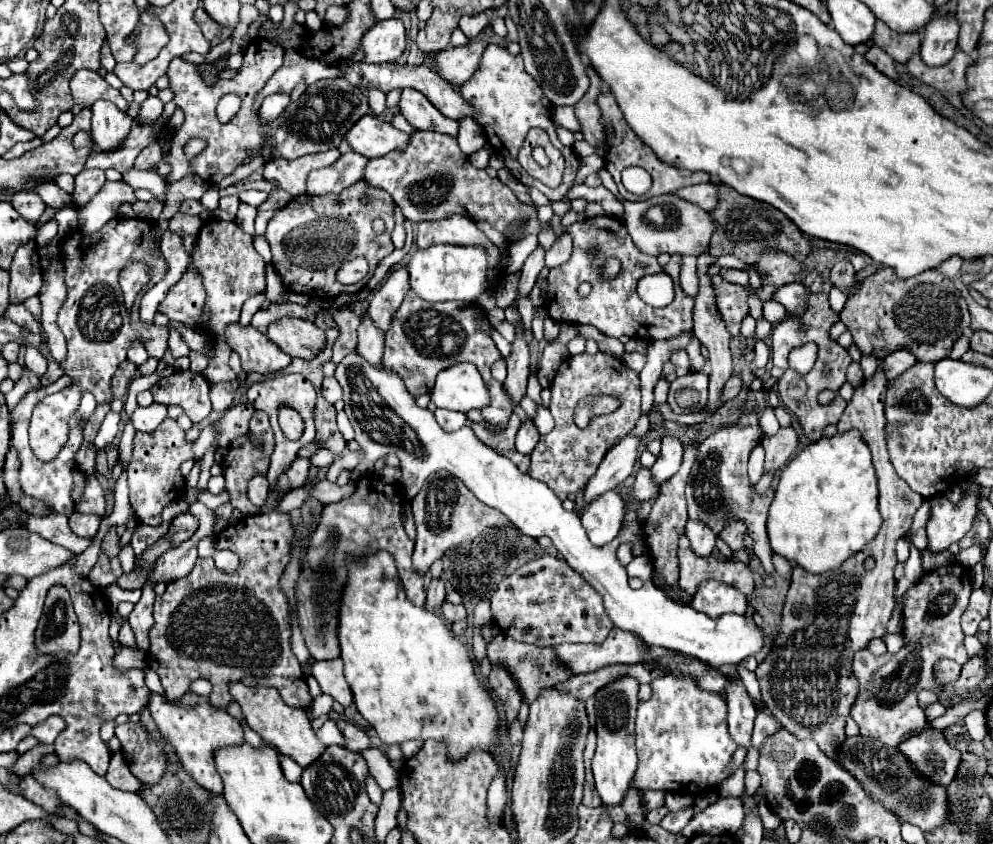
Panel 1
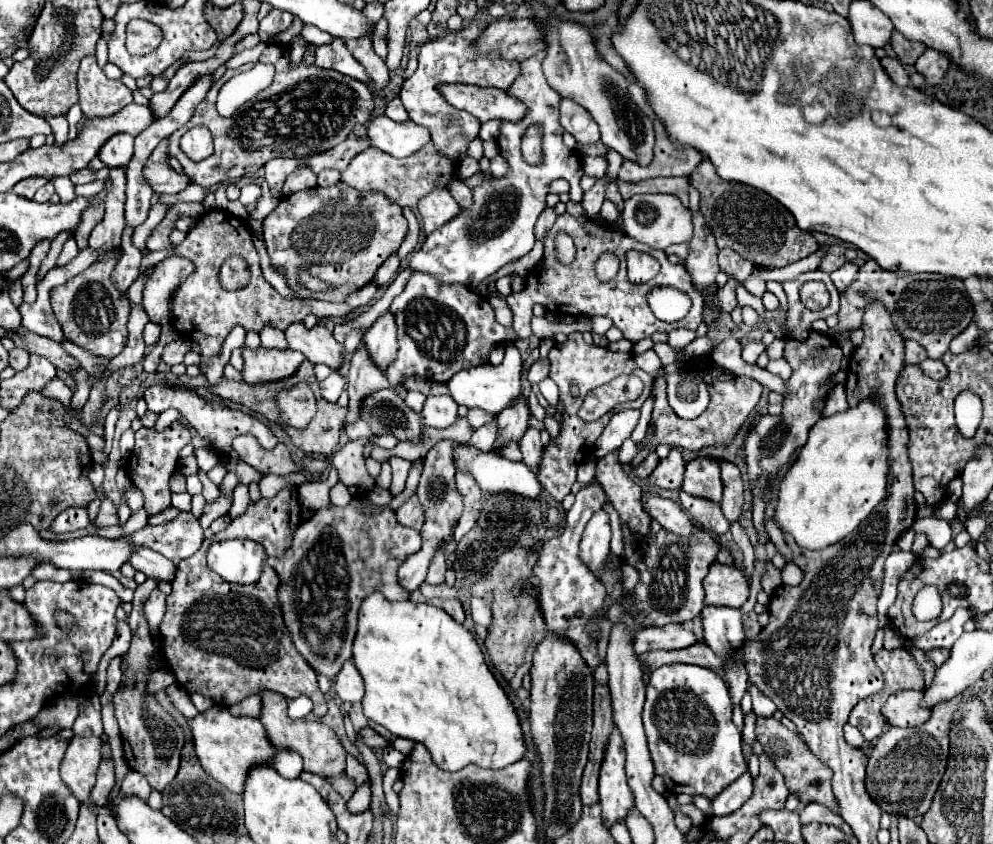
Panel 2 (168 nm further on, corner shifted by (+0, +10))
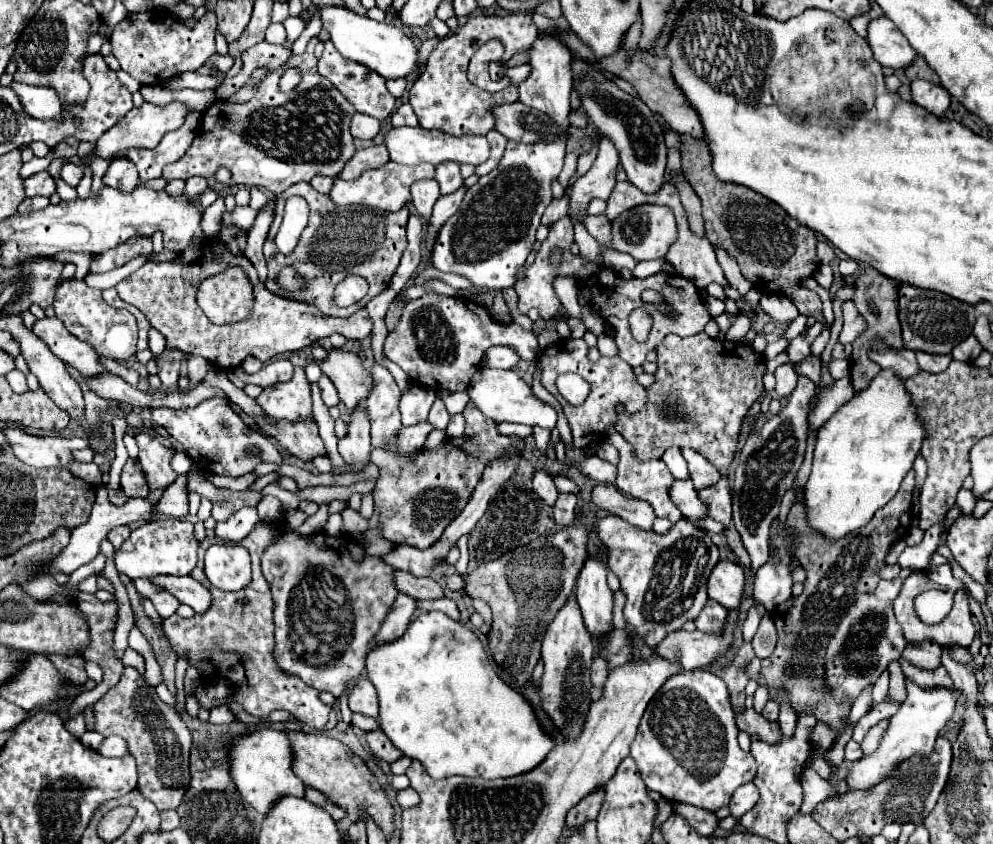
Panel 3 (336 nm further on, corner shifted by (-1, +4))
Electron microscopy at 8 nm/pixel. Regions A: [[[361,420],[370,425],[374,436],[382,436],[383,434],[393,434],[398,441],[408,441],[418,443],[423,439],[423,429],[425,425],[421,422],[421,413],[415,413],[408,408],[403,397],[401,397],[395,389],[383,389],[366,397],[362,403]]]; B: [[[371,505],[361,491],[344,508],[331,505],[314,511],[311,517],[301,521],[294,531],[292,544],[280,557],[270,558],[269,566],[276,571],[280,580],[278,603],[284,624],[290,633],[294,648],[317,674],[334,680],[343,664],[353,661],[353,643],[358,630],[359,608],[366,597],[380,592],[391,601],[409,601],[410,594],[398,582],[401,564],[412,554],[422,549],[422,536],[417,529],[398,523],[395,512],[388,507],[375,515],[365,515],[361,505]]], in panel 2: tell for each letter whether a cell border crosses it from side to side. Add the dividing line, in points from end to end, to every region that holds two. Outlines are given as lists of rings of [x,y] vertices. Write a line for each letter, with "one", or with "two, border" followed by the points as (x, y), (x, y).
A: one
B: one

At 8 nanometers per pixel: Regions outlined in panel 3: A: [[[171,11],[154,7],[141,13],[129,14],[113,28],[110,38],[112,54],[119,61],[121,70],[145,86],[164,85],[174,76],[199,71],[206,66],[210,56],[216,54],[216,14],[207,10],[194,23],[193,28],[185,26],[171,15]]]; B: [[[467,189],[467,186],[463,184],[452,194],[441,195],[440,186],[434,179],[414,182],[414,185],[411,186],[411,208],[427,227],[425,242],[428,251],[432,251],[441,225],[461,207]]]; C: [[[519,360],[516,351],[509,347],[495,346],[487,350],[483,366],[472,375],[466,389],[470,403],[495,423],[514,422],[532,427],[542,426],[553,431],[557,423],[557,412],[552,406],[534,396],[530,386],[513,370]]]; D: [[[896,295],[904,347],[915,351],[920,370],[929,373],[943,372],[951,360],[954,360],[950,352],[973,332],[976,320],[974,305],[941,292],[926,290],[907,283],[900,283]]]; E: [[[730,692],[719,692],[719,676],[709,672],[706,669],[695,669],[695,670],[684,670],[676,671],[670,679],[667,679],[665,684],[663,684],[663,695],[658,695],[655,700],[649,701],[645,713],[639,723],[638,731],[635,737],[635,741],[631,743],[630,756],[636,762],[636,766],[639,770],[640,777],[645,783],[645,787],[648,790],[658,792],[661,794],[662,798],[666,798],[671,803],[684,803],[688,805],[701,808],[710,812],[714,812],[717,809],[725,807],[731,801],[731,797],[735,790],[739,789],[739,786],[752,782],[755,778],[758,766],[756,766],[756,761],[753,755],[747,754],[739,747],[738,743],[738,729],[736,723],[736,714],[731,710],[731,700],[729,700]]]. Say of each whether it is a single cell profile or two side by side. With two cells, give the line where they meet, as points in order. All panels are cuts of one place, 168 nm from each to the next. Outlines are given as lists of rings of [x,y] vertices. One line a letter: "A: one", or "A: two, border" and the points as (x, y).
A: one
B: two, border (442, 195), (436, 200), (432, 208), (429, 224), (426, 226)
C: two, border (483, 366), (498, 368), (512, 369)
D: two, border (915, 351), (918, 349), (933, 354), (949, 354)
E: one

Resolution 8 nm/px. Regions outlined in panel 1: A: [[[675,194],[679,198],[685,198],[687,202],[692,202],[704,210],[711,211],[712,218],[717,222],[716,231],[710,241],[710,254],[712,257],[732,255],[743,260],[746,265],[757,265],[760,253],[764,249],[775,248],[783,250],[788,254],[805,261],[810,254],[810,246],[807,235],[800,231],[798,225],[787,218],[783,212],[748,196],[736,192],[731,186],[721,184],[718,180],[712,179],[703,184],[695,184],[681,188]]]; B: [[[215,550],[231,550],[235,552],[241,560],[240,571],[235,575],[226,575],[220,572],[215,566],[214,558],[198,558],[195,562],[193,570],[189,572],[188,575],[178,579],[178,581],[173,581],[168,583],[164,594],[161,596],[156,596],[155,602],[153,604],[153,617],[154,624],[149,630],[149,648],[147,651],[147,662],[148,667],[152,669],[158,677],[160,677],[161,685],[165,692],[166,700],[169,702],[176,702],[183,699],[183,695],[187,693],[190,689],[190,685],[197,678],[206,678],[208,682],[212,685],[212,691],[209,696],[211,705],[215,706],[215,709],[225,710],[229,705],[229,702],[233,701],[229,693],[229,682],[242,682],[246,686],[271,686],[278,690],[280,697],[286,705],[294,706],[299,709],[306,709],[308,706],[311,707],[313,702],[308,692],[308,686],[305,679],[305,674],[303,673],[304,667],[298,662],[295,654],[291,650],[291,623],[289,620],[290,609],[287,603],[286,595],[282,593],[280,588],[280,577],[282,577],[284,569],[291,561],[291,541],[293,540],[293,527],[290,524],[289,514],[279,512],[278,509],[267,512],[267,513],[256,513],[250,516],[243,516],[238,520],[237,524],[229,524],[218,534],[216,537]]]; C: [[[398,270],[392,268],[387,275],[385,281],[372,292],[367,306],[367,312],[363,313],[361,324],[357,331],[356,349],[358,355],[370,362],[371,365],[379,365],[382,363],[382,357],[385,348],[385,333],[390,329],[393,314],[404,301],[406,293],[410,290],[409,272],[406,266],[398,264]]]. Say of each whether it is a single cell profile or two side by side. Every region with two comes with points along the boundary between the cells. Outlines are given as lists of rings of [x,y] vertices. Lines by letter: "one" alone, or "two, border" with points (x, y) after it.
A: two, border (721, 184), (718, 190), (718, 201), (713, 211)
B: one
C: two, border (367, 311), (373, 322), (384, 333)

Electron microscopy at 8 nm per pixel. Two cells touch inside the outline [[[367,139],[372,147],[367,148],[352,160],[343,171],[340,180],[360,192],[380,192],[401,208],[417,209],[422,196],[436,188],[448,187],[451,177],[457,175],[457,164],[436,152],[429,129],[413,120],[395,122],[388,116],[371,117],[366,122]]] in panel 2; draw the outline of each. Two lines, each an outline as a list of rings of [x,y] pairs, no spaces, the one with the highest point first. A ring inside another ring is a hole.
[[[388,116],[371,117],[366,122],[367,139],[372,147],[394,158],[406,158],[420,151],[431,141],[429,129],[413,120],[395,122]]]
[[[430,141],[412,156],[401,159],[387,155],[386,152],[381,152],[375,147],[367,148],[350,160],[348,167],[341,171],[340,180],[354,190],[380,192],[401,208],[407,207],[416,210],[422,196],[436,188],[448,187],[449,180],[456,175],[457,164],[453,164],[453,161],[436,152],[434,143]]]

